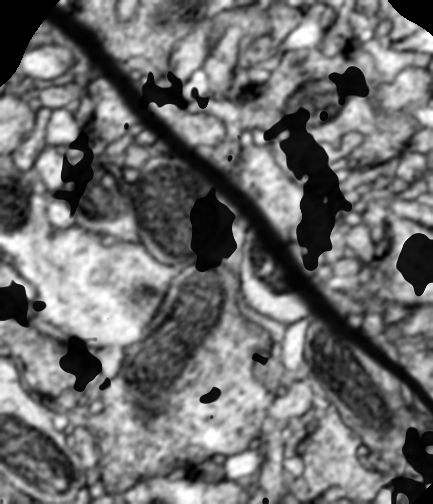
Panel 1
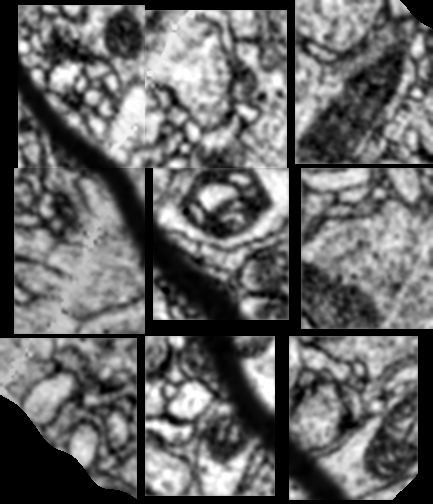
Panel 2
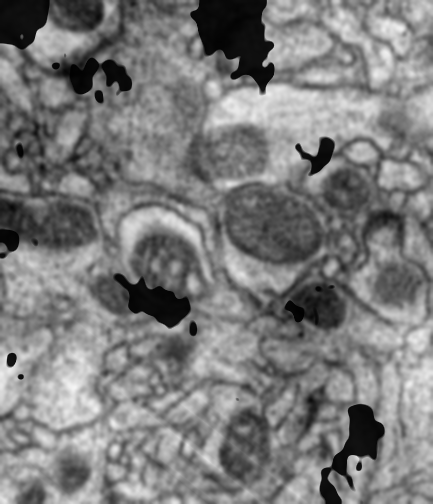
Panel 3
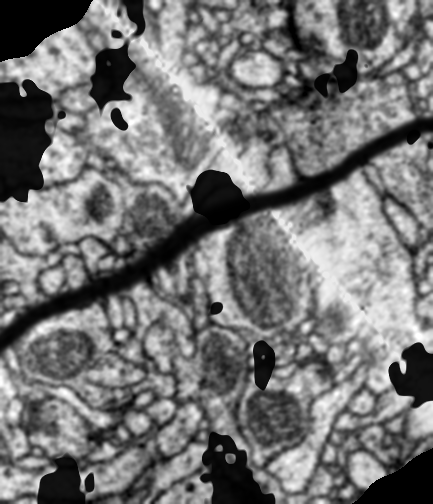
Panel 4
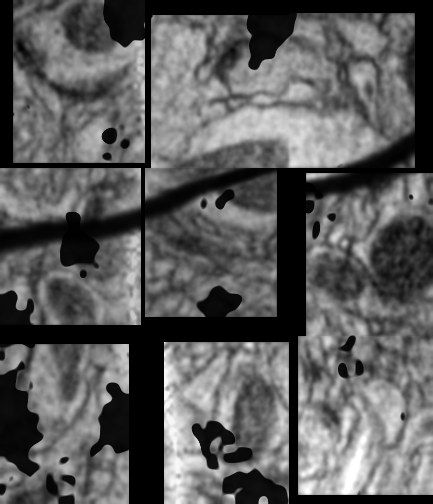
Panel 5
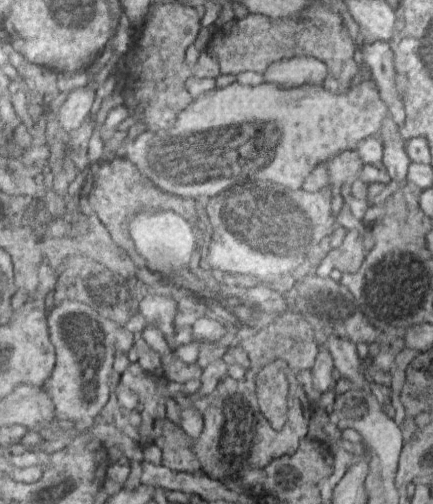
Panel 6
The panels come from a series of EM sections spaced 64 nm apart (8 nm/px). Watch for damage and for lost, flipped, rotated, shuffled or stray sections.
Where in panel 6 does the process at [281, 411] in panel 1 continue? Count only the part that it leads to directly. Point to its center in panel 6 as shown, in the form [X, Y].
[80, 101]

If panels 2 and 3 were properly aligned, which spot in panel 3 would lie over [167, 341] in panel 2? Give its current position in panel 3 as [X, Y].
[369, 231]

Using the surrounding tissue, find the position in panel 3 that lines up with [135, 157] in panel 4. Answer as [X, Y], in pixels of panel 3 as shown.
[59, 277]

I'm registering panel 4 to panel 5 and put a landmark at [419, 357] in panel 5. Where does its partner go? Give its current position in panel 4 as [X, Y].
[194, 489]

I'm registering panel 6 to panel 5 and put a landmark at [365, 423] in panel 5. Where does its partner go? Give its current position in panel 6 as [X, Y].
[360, 456]

